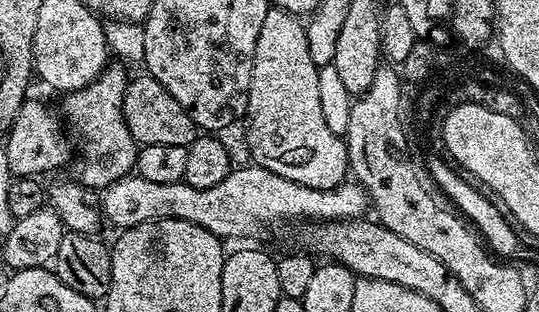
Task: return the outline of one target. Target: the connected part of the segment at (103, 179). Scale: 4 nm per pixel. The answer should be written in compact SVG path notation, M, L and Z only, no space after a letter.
M98 78L77 92L64 93L59 108L64 123L73 124L77 136L81 139L81 161L77 164L76 179L86 188L104 190L117 180L124 179L134 171L139 145L133 139L131 130L127 130L127 122L123 114L126 85L104 84Z

